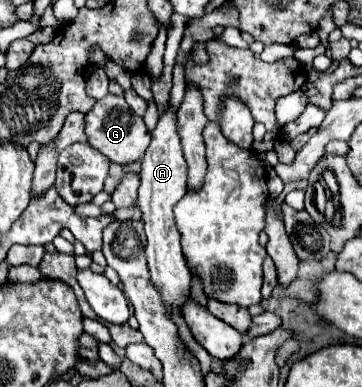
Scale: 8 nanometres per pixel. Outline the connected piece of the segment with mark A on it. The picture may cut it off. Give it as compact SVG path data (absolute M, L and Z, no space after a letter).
M166 108L164 116L160 116L158 126L152 132L152 142L142 158L142 172L140 172L140 190L138 200L142 208L142 222L146 230L146 256L152 274L152 282L160 288L168 314L172 314L172 306L180 310L184 298L190 290L190 272L186 268L182 248L180 248L180 234L174 224L172 208L186 192L186 162L180 148L180 138L176 134L176 116L170 108Z

